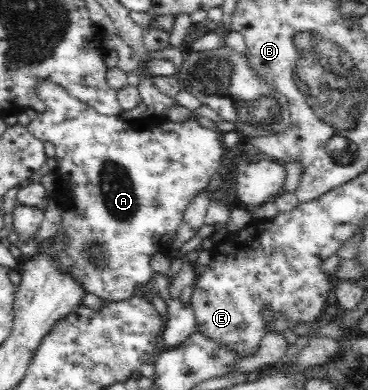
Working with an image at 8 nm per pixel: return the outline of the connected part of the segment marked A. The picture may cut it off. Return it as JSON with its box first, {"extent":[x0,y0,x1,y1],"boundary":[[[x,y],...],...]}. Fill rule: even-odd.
{"extent":[26,81,224,300],"boundary":[[[39,81],[36,86],[37,94],[45,105],[45,110],[38,113],[30,124],[27,124],[26,131],[29,132],[32,137],[44,144],[49,142],[55,149],[55,161],[57,161],[57,167],[53,174],[56,175],[55,182],[55,196],[53,201],[59,204],[62,213],[61,220],[57,232],[53,237],[41,240],[38,244],[38,249],[35,256],[50,256],[51,260],[54,260],[54,266],[56,270],[60,270],[69,276],[73,281],[79,281],[79,285],[83,287],[83,291],[89,294],[95,294],[101,300],[114,299],[119,300],[121,298],[131,298],[135,295],[135,286],[137,283],[146,283],[152,278],[154,272],[150,266],[153,256],[161,252],[164,246],[171,244],[172,238],[175,236],[179,225],[183,218],[183,212],[187,209],[187,206],[196,198],[199,192],[202,192],[210,183],[210,179],[213,175],[217,174],[218,169],[221,167],[222,157],[224,155],[223,138],[218,132],[213,130],[206,130],[203,126],[196,124],[195,120],[183,120],[182,122],[170,122],[165,119],[139,119],[138,121],[125,121],[121,116],[107,116],[99,114],[92,106],[81,102],[78,98],[73,98],[63,87],[51,83],[51,81]],[[98,242],[100,246],[104,246],[104,250],[107,253],[107,260],[105,260],[105,266],[101,270],[96,270],[94,264],[90,262],[90,254],[85,253],[85,248],[89,248],[89,244]]]}

